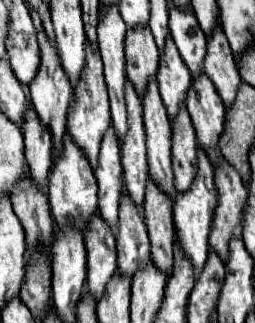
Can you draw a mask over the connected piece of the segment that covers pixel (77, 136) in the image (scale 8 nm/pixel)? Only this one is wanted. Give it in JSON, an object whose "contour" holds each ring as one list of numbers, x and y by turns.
{"contour":[[89,51,87,65,85,65,85,79,81,81,81,95,75,95,73,111,69,111,69,135,89,159,89,165,93,171,97,171,101,141,109,125,111,125,111,119,109,119,109,99,107,99,107,87,103,77,103,63,99,55,93,55,93,51]]}

